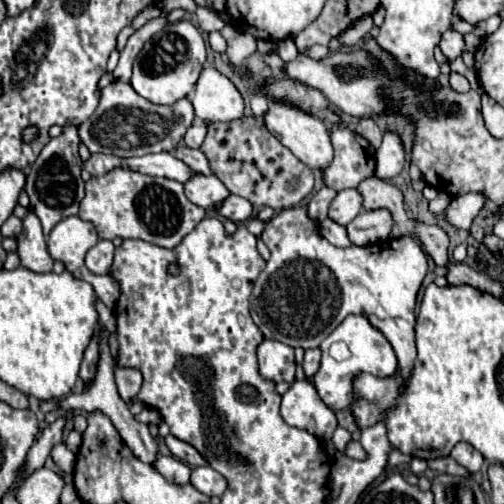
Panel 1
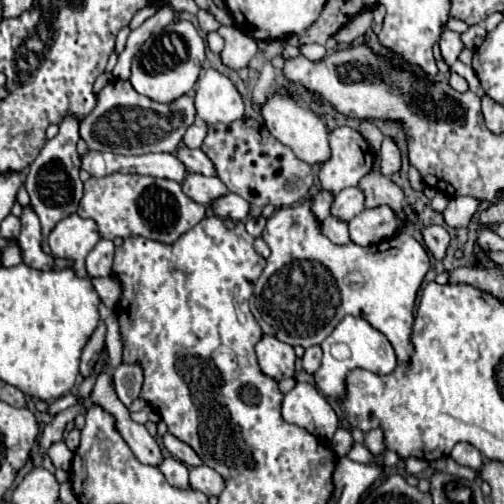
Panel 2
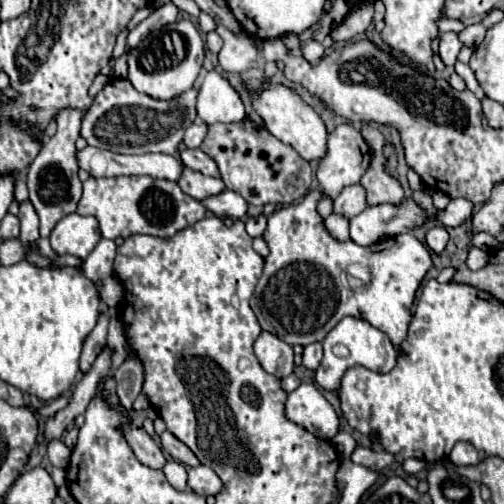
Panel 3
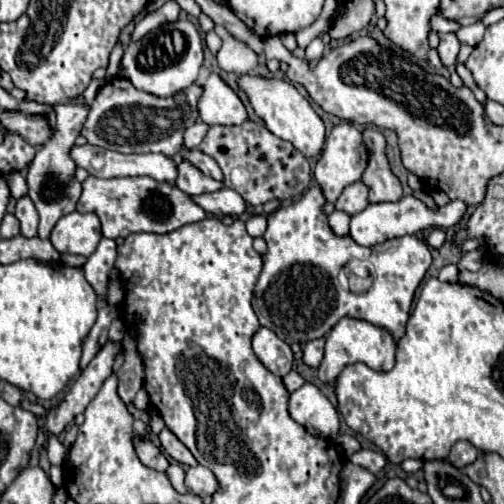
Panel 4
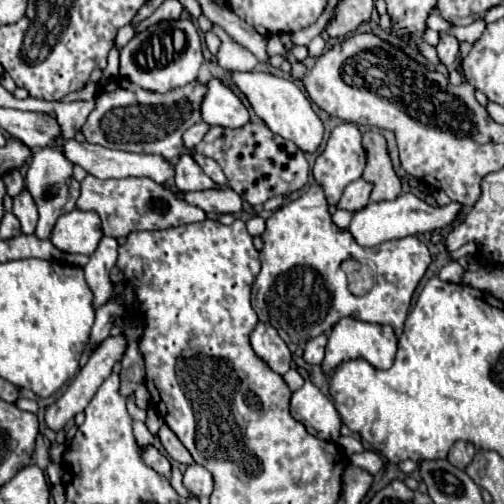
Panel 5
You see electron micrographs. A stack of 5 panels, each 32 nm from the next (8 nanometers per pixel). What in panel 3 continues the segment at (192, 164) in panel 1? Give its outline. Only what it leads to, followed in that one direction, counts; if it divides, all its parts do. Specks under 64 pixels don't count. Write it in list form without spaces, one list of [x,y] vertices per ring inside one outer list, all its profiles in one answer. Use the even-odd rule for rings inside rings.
[[[186,148],[186,150],[180,152],[180,158],[182,158],[182,164],[186,164],[188,168],[198,170],[198,172],[202,172],[206,176],[220,178],[220,172],[216,168],[216,162],[210,156],[206,156],[202,150],[188,150]]]

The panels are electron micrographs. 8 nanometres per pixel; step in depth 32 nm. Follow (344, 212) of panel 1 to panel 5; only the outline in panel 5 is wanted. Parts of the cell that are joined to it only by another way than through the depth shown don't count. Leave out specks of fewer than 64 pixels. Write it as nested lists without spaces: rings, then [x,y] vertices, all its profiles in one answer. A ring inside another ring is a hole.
[[[364,178],[354,180],[344,190],[338,208],[342,208],[342,210],[362,210],[370,200],[370,192],[372,192],[372,184],[368,184],[368,180],[364,180]]]

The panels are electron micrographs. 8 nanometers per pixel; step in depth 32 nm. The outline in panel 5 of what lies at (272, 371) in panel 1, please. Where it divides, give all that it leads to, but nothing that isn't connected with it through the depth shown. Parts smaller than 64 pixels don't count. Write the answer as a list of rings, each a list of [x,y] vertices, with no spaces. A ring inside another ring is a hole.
[[[258,322],[256,328],[250,332],[250,342],[256,354],[266,360],[274,372],[286,374],[290,370],[290,350],[286,342],[278,336],[276,328],[272,328],[272,324]]]

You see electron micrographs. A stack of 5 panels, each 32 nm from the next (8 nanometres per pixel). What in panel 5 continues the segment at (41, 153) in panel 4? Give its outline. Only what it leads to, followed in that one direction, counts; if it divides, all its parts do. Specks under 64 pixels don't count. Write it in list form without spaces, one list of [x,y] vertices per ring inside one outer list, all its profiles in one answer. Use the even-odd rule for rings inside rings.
[[[74,100],[74,102],[68,102],[68,104],[56,102],[54,112],[56,112],[56,120],[62,128],[60,140],[74,138],[74,134],[82,128],[82,124],[86,122],[92,108],[94,108],[94,100]],[[58,146],[36,150],[34,158],[30,162],[28,174],[26,174],[26,188],[30,190],[30,194],[34,196],[34,202],[38,206],[38,224],[36,224],[34,234],[40,240],[48,240],[58,216],[72,212],[76,208],[76,200],[80,196],[80,184],[72,178],[72,162],[60,152]]]

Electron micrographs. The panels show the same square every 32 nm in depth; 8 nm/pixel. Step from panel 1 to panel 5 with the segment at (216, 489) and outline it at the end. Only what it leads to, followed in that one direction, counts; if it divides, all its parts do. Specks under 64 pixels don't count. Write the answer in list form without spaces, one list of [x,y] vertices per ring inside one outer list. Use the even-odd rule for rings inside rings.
[[[188,466],[186,472],[184,472],[184,478],[182,478],[182,484],[196,496],[210,496],[212,490],[214,490],[214,480],[210,476],[210,472],[202,466]]]

